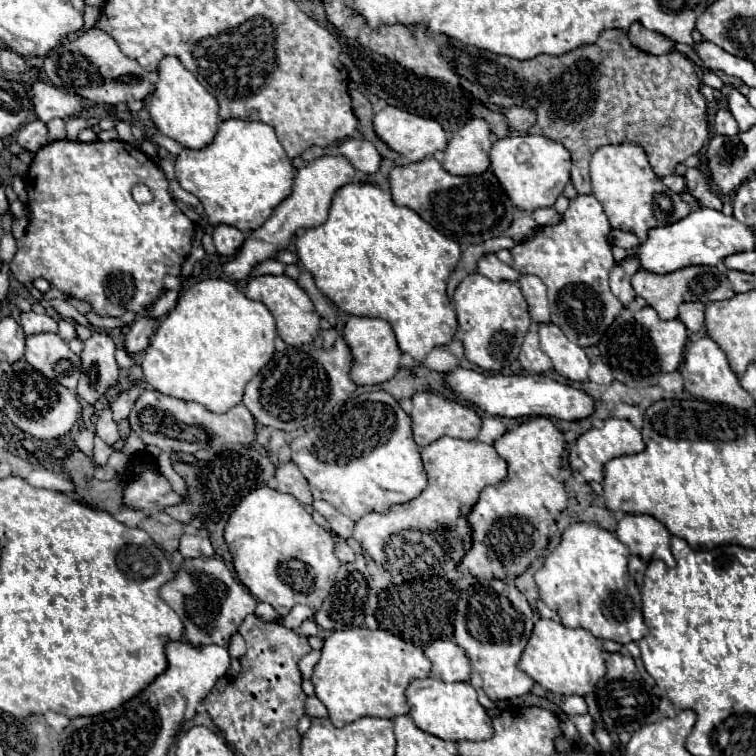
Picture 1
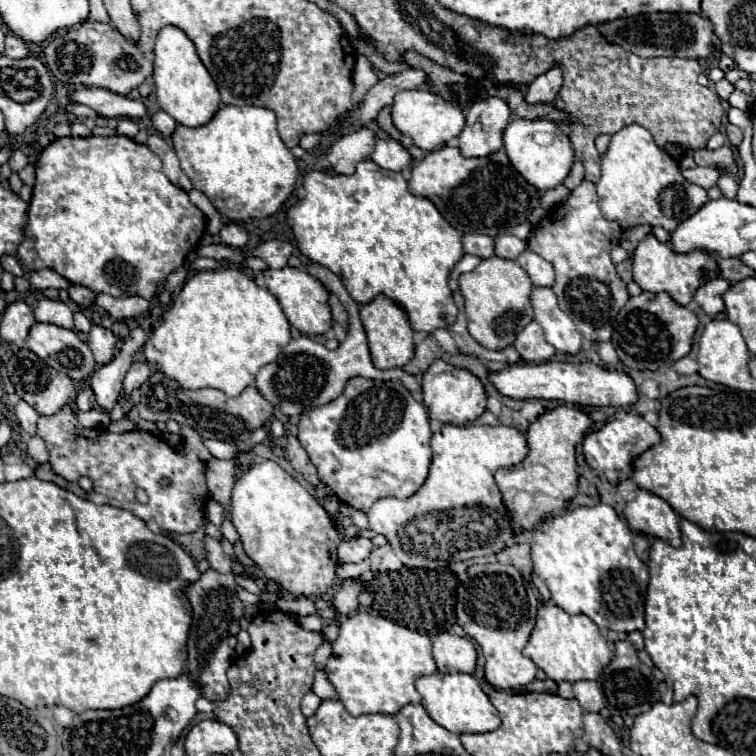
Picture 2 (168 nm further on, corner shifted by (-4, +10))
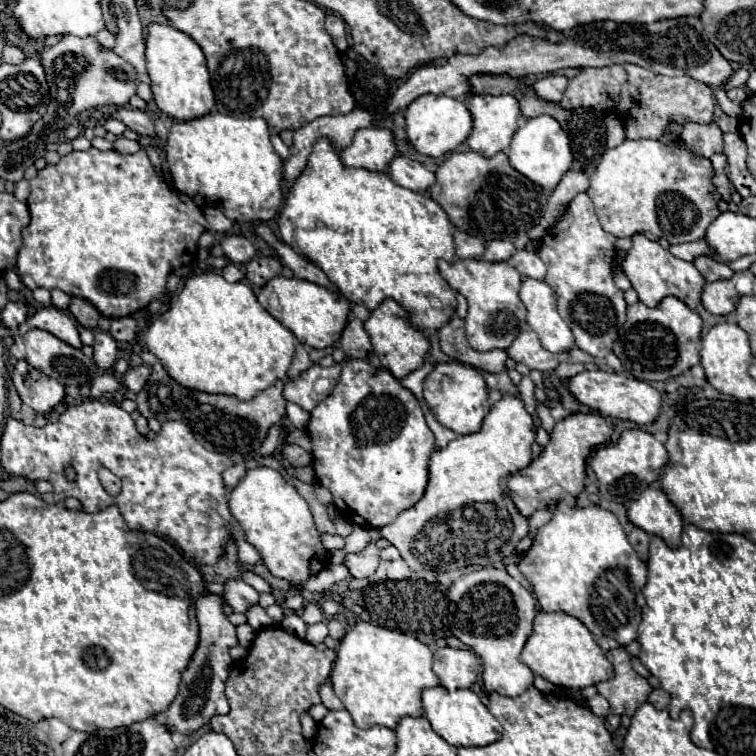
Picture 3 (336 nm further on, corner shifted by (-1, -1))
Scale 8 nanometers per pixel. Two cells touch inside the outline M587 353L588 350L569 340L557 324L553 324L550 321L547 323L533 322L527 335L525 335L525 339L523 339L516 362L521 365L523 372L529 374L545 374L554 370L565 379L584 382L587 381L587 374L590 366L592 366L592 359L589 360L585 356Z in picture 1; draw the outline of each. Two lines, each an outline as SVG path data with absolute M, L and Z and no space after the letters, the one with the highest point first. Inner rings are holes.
M550 321L538 323L538 335L541 350L551 359L554 371L571 381L587 381L592 366L592 359L585 356L588 350L569 340L563 330Z
M533 322L529 327L516 362L521 365L523 372L529 374L545 374L553 370L551 359L541 350L538 323Z

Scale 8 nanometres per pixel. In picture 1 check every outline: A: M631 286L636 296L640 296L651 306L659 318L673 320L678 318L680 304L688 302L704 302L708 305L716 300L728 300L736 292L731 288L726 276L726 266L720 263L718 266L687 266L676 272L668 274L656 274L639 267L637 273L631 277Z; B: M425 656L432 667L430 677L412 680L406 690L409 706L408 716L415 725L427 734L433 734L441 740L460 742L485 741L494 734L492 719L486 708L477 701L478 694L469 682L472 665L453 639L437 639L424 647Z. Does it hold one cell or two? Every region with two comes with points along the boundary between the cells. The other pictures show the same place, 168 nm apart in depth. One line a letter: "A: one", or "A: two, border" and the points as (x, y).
A: one
B: two, border (430, 677), (437, 677), (442, 681), (448, 682), (468, 681)

